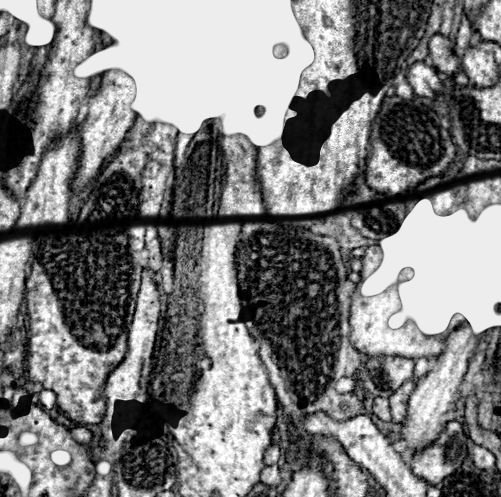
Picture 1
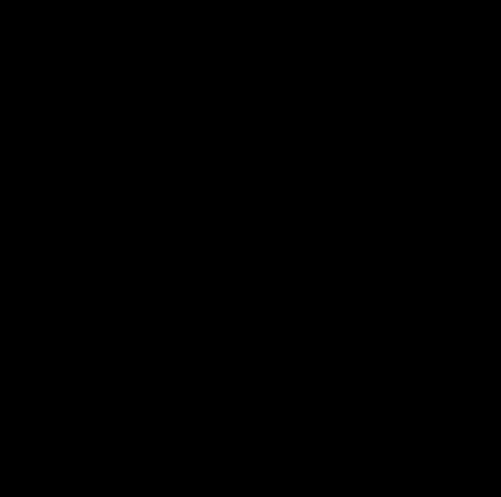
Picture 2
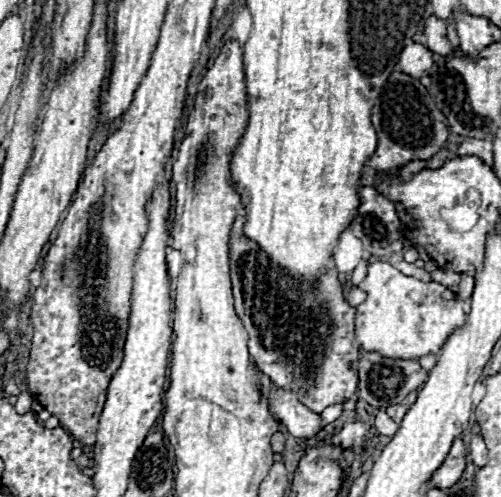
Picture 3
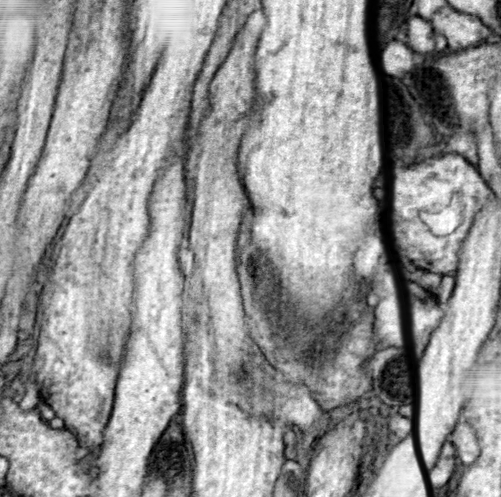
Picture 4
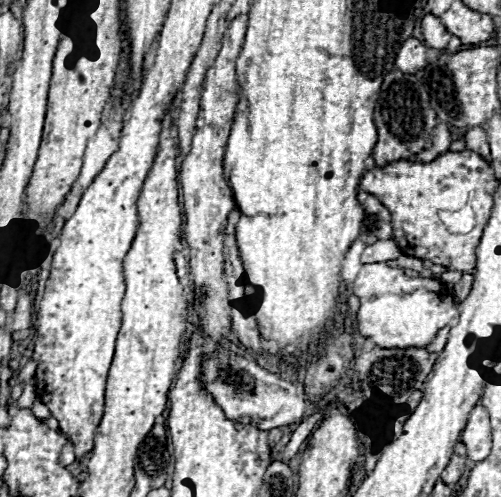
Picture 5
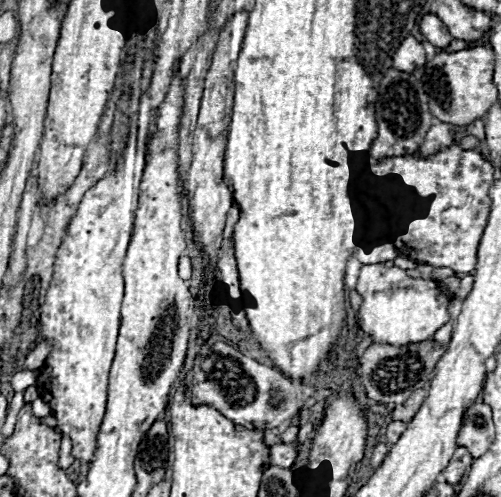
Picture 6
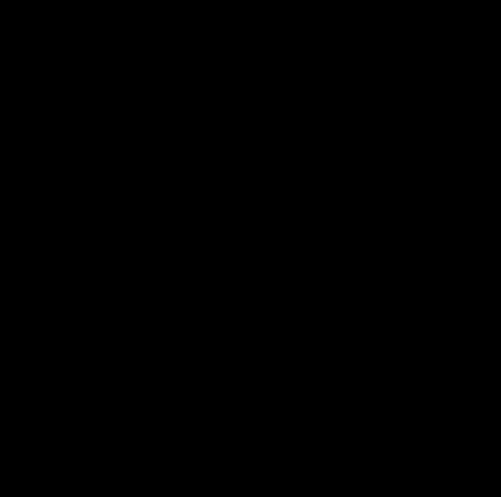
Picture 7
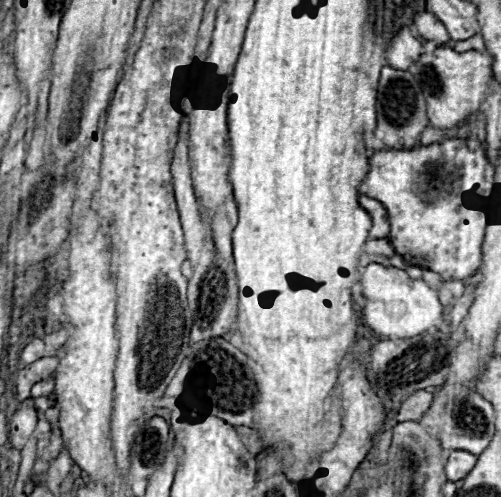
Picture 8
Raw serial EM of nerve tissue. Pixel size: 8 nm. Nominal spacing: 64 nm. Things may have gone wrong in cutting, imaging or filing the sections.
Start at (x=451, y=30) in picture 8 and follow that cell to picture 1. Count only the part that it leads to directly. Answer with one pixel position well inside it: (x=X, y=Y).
(x=482, y=62)

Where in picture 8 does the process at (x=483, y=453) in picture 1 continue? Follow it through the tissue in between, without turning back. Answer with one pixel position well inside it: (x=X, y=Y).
(x=462, y=420)

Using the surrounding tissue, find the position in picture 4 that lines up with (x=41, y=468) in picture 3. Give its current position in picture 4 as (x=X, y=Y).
(x=45, y=468)

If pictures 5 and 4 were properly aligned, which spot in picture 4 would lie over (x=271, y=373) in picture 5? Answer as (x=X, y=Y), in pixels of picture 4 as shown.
(x=284, y=372)

